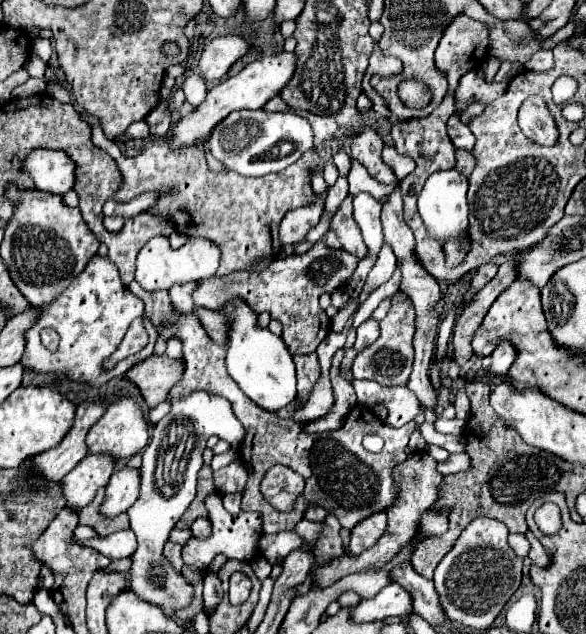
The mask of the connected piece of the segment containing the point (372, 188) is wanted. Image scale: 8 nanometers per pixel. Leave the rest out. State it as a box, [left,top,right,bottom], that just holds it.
[348,162,396,200]

